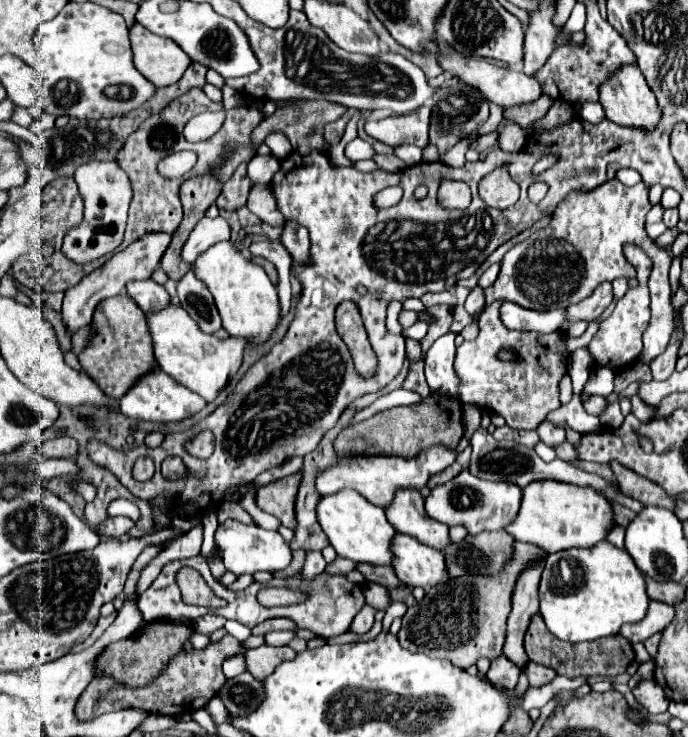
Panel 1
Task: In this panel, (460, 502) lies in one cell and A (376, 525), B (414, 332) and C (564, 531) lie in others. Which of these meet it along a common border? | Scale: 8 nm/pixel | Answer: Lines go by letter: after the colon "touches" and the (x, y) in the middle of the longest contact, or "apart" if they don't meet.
A: apart
B: apart
C: touches (517, 511)

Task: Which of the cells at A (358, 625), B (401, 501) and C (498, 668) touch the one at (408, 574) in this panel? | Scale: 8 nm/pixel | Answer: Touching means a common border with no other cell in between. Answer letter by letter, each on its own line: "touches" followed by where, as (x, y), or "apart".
A: apart
B: touches (419, 541)
C: apart

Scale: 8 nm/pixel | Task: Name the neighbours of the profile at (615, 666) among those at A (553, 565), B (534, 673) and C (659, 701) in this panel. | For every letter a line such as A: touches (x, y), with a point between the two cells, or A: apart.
A: touches (569, 641)
B: touches (544, 665)
C: apart

